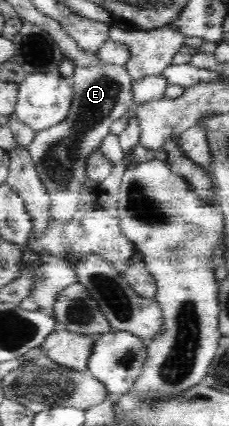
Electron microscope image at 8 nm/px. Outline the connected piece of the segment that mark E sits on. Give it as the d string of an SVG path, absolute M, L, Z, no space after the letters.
M102 63L76 67L69 79L74 89L74 100L66 118L53 127L37 131L28 146L35 172L49 196L48 218L51 223L59 224L69 223L72 216L81 210L81 195L86 191L86 160L100 149L114 120L134 111L137 106L132 93L133 80L125 66Z

